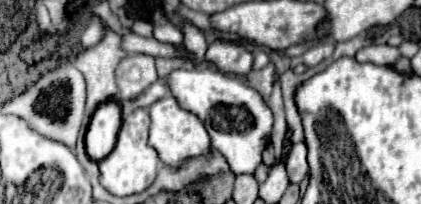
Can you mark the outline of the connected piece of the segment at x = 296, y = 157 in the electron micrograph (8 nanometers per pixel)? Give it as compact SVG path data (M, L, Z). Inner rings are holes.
M294 143L290 157L286 161L290 183L300 183L308 175L308 163L306 163L306 145Z

